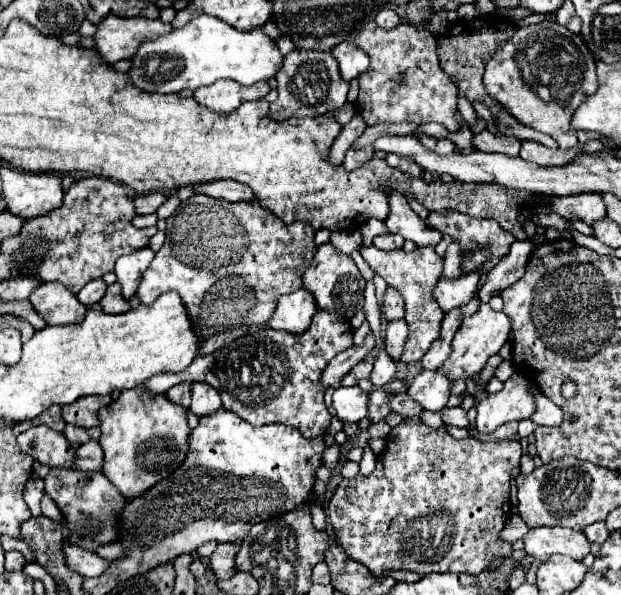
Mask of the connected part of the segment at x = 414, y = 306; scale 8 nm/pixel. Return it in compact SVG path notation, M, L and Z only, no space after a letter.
M362 246L360 254L370 264L370 268L376 274L380 274L388 282L388 286L394 286L402 294L402 298L404 298L404 304L406 304L404 320L408 324L410 334L408 334L404 352L400 356L400 362L414 364L414 362L422 360L422 356L428 352L428 348L432 346L432 342L438 340L438 336L440 336L440 324L442 324L442 318L444 318L442 308L438 306L436 298L432 296L434 284L438 282L440 272L442 272L442 256L438 256L432 246L416 248L410 254L404 252L404 250L384 252L384 250L378 250L374 246L368 246L368 248Z

